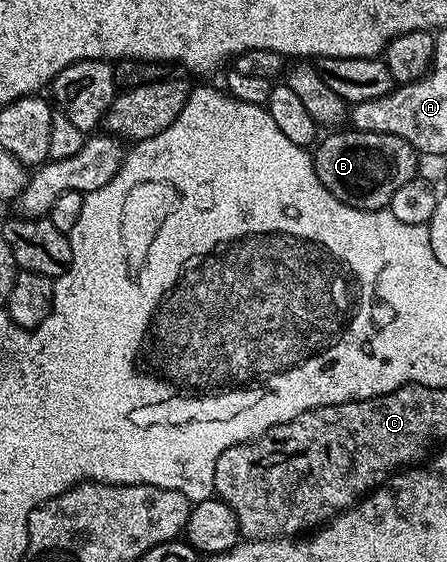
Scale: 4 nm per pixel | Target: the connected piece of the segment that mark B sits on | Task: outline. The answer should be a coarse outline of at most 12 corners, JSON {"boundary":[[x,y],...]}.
{"boundary":[[331,131],[312,152],[333,199],[385,209],[419,175],[396,134]]}

